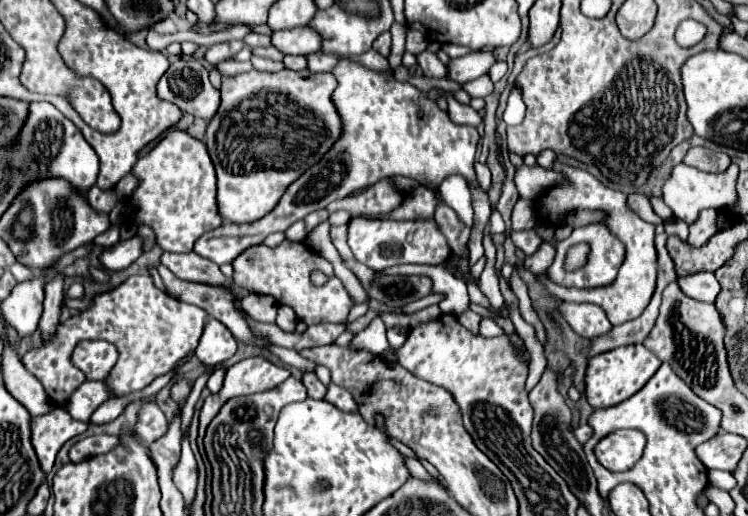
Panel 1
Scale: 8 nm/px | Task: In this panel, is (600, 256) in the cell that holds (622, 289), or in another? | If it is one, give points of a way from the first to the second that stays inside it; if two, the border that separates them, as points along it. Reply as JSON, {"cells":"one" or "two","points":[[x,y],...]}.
{"cells":"two","points":[[574,288],[605,287],[616,280],[620,265],[625,257],[626,248],[621,240],[619,240],[619,237],[610,231],[606,223]]}

